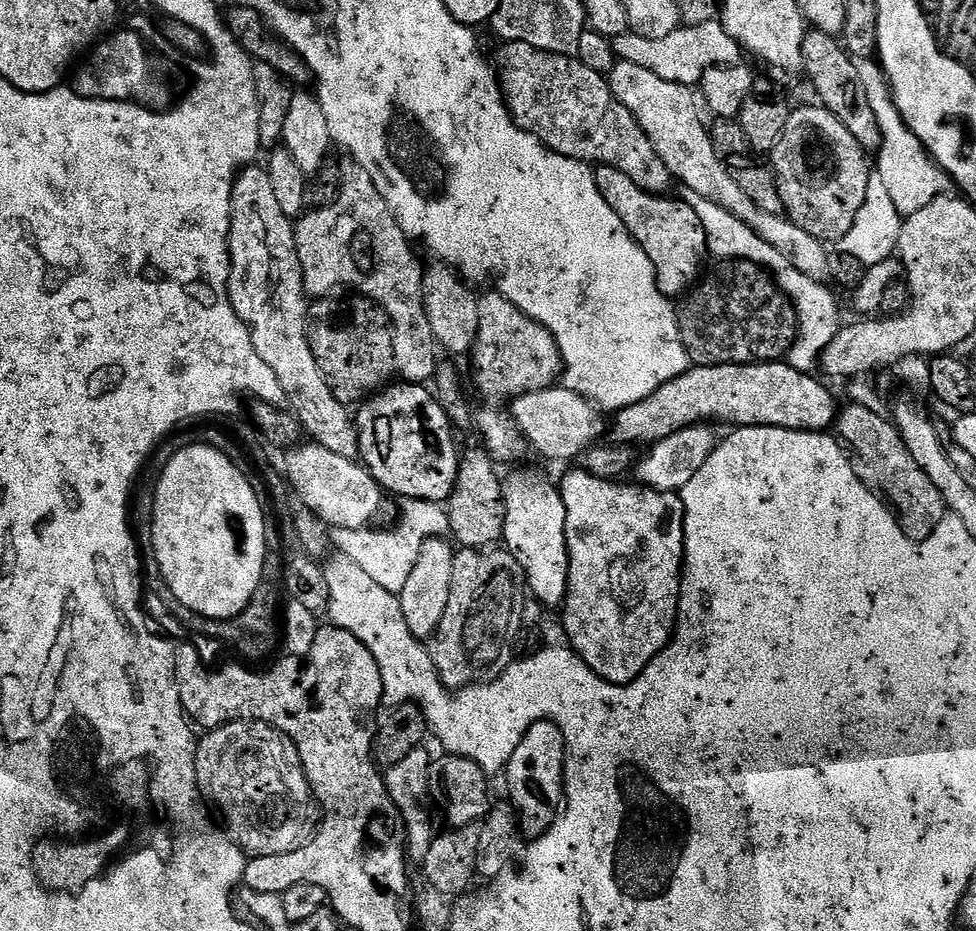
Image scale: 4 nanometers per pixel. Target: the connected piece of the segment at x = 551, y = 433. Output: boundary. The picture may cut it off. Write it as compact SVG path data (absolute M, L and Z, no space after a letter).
M553 386L543 388L537 392L525 392L523 396L515 397L511 401L512 409L510 415L516 421L516 426L523 434L525 441L536 452L541 452L548 460L572 460L575 461L579 456L593 447L605 435L606 420L603 420L601 409L597 408L592 401L585 396L579 396L577 392L571 392L563 386Z

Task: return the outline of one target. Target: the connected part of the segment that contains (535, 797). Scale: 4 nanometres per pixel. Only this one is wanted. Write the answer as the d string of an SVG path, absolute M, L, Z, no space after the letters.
M538 718L523 729L524 737L515 741L516 749L506 769L508 796L516 809L520 834L531 842L550 830L564 803L564 735L551 720Z

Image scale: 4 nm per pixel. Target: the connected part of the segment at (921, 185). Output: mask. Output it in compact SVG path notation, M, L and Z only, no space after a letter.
M860 58L856 60L858 78L862 78L862 86L866 90L866 102L870 104L870 110L876 115L876 121L880 127L880 146L878 155L880 161L875 161L875 171L886 185L886 191L890 193L890 199L894 202L894 210L898 210L901 218L910 214L918 214L918 210L930 206L939 196L947 196L950 192L950 181L935 160L928 155L920 139L916 137L904 123L896 103L892 101L892 93L888 87L888 80L875 59Z

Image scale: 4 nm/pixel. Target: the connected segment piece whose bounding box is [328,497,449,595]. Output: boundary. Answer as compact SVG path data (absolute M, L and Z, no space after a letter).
M401 497L398 504L404 508L412 508L406 514L406 559L404 550L394 536L387 536L373 527L367 528L333 528L329 531L330 542L339 555L344 555L352 562L357 562L367 575L384 590L400 595L405 589L406 581L417 561L420 548L430 537L442 538L449 533L449 516L447 509L437 501L406 499Z

